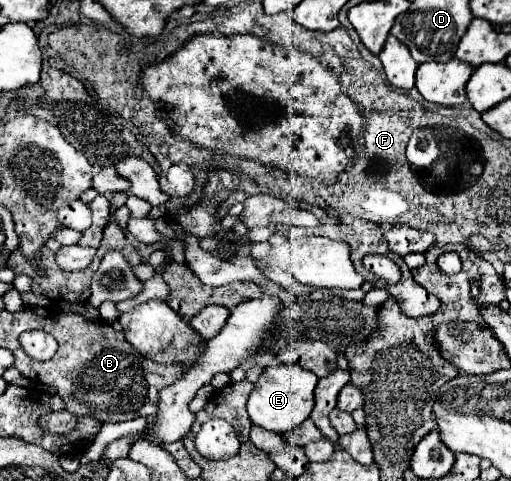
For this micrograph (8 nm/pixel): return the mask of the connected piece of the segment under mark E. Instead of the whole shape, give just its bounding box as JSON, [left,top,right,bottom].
[248,363,318,433]

